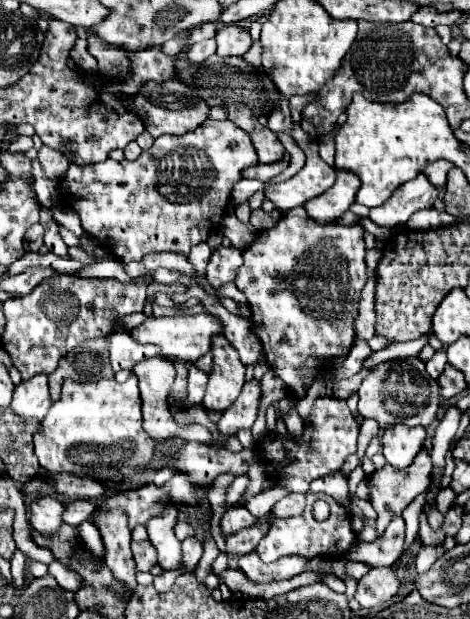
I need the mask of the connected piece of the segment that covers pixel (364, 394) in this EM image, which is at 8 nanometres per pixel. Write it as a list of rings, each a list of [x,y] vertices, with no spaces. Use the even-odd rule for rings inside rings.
[[[380,364],[362,380],[362,386],[358,388],[358,398],[360,398],[358,412],[364,418],[376,420],[382,428],[394,424],[394,416],[384,408],[380,398],[380,386],[382,380],[386,380],[386,376],[388,376],[388,364]]]

